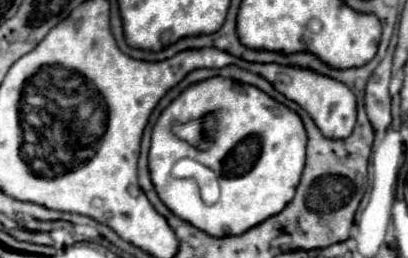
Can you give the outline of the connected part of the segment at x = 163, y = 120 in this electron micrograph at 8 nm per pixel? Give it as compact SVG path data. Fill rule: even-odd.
M212 77L212 79L202 81L202 83L190 85L158 117L158 123L156 123L154 133L152 133L152 147L150 147L150 177L152 177L154 189L160 197L160 201L176 217L188 221L190 225L194 225L196 229L200 229L212 237L228 237L228 235L246 233L248 229L256 227L258 223L266 221L268 217L278 215L292 201L294 191L300 183L302 169L304 169L304 155L306 155L304 125L302 125L302 119L294 111L276 103L272 97L268 97L266 93L262 93L260 89L256 89L252 85L242 85L242 83L224 79L224 77ZM206 113L210 113L216 119L216 129L210 135L212 143L208 145L208 149L194 147L194 145L190 145L190 143L186 143L174 135L174 131L172 131L174 123L188 123L188 121L204 117ZM182 157L190 157L198 163L204 163L206 167L210 167L218 175L222 195L220 195L216 205L206 205L198 193L186 193L186 191L178 193L180 191L180 185L178 185L180 179L174 179L170 175L170 169Z

